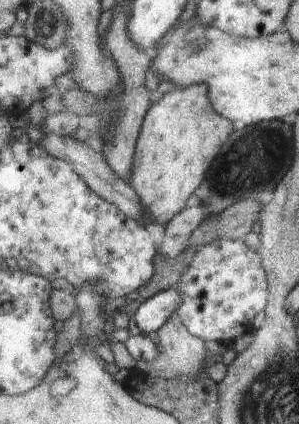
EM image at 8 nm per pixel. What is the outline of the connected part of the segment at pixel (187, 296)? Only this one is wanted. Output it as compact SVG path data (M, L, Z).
M226 236L199 248L190 269L183 275L181 284L181 306L177 311L187 323L189 330L206 341L232 344L246 333L254 333L254 319L269 307L270 282L261 252L253 249L245 239L233 240Z

